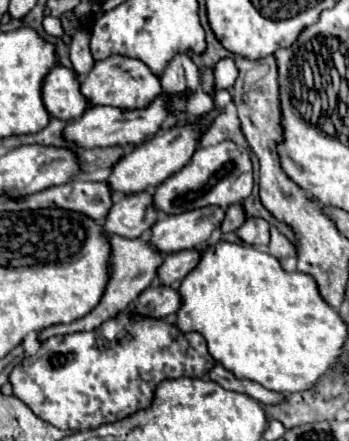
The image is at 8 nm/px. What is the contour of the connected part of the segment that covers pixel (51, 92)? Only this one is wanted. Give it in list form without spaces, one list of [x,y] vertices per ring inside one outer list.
[[[54,66],[42,82],[42,102],[46,112],[58,120],[74,120],[86,110],[84,96],[80,96],[80,82],[74,70]]]

